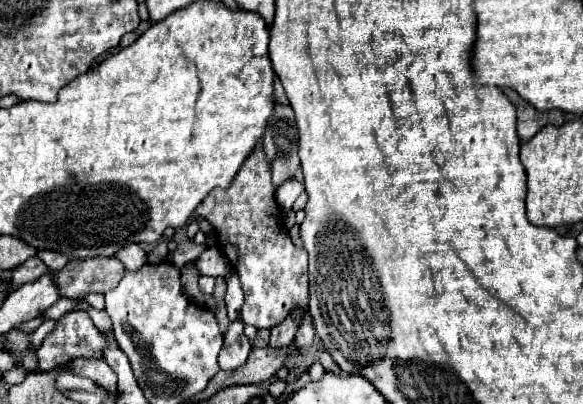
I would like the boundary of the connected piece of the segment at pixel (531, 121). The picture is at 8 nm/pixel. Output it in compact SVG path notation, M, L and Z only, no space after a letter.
M503 88L503 94L513 102L513 106L517 108L517 134L523 142L527 142L529 138L533 138L543 126L547 124L555 124L561 126L563 124L563 112L561 110L551 110L551 112L541 112L537 108L533 108L529 102L525 102L515 90L511 88Z

